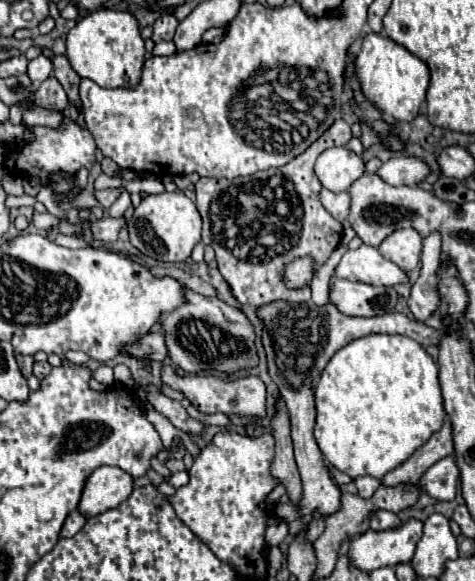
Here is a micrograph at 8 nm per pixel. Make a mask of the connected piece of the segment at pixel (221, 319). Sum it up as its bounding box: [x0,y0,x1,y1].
[161,290,259,374]

